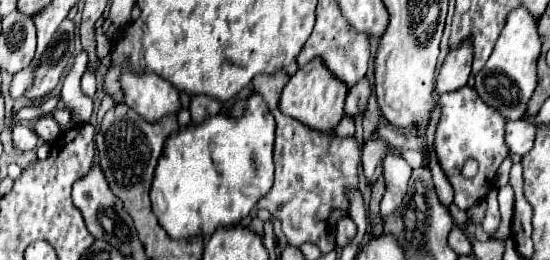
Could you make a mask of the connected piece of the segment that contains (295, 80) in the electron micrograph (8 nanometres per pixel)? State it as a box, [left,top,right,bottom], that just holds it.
[280,58,348,134]

